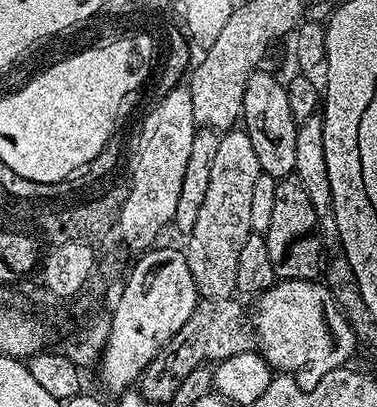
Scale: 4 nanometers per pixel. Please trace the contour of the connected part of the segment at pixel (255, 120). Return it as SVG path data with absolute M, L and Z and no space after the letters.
M264 70L253 71L250 79L246 81L246 93L242 97L240 110L242 129L250 137L250 145L254 145L254 153L258 153L261 172L279 181L289 178L295 172L294 145L298 124L294 113L290 113L287 86Z

